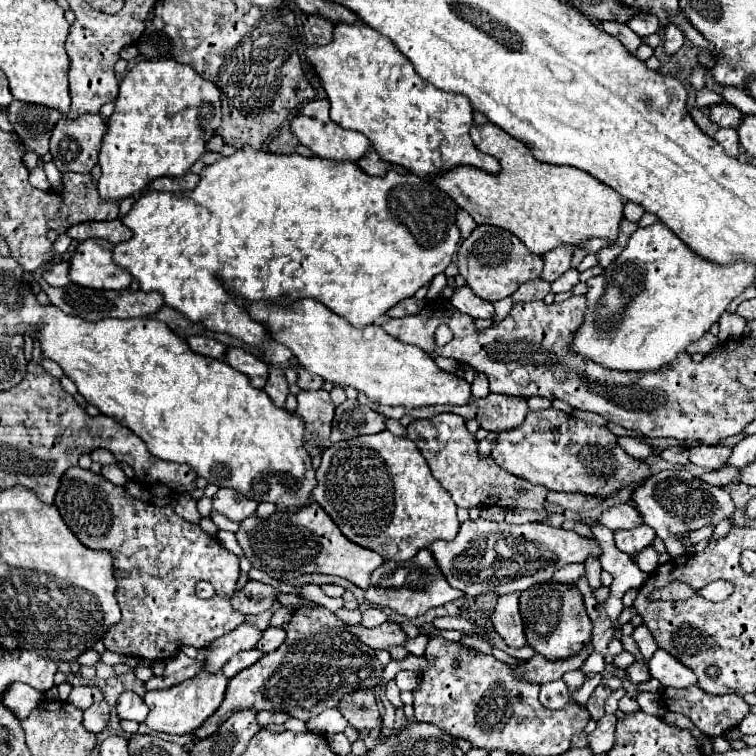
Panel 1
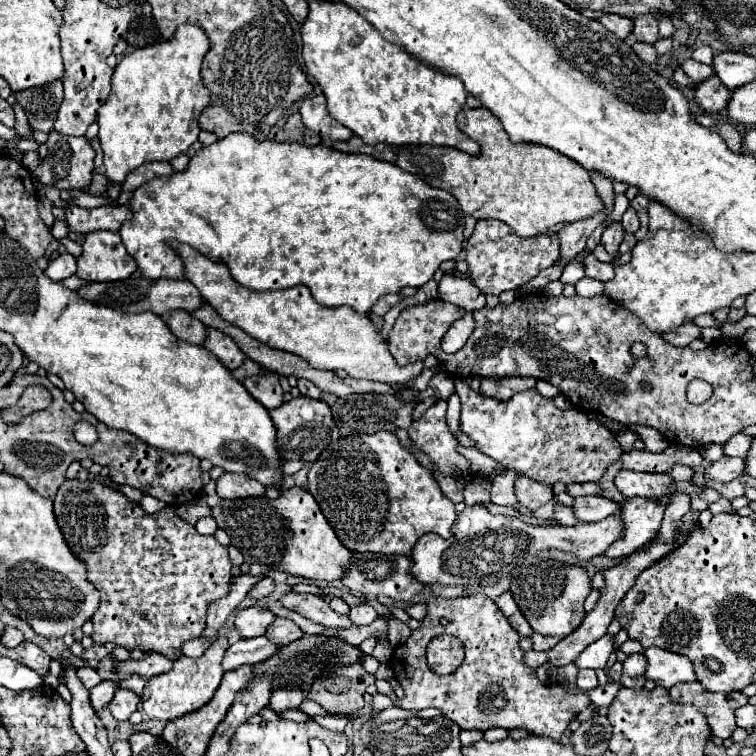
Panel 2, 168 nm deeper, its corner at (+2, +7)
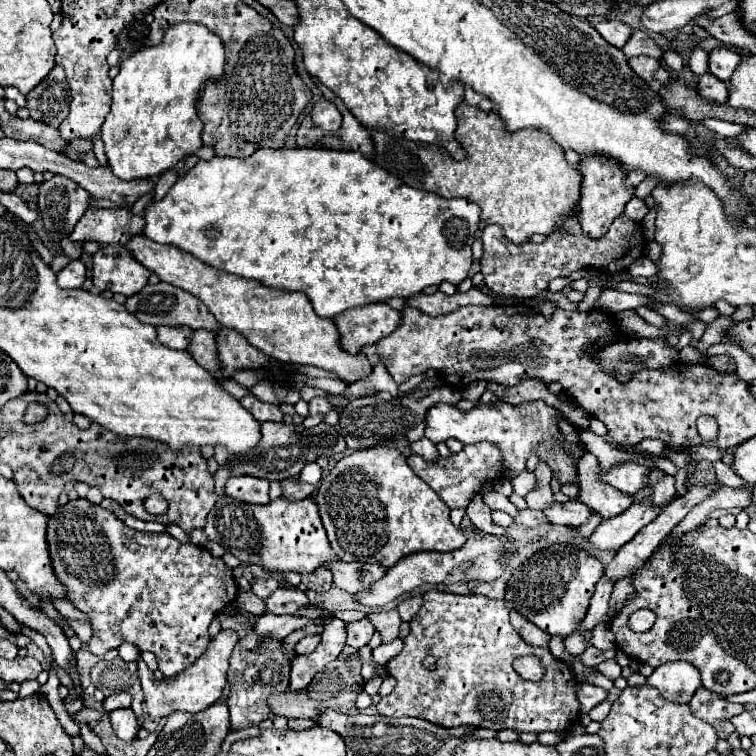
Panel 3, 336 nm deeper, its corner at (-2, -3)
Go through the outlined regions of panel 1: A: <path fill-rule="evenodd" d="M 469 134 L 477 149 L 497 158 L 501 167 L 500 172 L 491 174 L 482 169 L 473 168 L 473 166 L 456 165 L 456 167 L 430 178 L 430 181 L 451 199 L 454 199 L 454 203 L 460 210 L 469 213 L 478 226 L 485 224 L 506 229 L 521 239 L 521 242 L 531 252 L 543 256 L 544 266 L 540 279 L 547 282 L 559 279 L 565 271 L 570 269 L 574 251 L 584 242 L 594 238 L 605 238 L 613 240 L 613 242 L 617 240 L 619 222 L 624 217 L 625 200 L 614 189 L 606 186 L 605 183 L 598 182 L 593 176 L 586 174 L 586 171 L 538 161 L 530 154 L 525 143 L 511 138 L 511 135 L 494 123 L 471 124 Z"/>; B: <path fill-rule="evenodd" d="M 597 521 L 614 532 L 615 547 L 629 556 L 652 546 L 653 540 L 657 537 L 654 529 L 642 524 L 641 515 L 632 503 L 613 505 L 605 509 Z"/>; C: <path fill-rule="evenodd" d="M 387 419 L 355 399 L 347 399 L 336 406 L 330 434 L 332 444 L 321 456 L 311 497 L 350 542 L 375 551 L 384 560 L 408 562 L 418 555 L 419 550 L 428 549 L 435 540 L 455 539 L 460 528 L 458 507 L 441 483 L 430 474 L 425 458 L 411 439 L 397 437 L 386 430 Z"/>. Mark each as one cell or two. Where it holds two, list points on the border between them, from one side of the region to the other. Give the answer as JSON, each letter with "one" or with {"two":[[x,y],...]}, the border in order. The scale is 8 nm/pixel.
{"A":{"two":[[577,246],[573,243],[566,243],[542,255]]},"B":{"two":[[641,524],[639,523],[627,529],[617,529],[614,532]]},"C":{"two":[[386,430],[338,440],[332,444]]}}

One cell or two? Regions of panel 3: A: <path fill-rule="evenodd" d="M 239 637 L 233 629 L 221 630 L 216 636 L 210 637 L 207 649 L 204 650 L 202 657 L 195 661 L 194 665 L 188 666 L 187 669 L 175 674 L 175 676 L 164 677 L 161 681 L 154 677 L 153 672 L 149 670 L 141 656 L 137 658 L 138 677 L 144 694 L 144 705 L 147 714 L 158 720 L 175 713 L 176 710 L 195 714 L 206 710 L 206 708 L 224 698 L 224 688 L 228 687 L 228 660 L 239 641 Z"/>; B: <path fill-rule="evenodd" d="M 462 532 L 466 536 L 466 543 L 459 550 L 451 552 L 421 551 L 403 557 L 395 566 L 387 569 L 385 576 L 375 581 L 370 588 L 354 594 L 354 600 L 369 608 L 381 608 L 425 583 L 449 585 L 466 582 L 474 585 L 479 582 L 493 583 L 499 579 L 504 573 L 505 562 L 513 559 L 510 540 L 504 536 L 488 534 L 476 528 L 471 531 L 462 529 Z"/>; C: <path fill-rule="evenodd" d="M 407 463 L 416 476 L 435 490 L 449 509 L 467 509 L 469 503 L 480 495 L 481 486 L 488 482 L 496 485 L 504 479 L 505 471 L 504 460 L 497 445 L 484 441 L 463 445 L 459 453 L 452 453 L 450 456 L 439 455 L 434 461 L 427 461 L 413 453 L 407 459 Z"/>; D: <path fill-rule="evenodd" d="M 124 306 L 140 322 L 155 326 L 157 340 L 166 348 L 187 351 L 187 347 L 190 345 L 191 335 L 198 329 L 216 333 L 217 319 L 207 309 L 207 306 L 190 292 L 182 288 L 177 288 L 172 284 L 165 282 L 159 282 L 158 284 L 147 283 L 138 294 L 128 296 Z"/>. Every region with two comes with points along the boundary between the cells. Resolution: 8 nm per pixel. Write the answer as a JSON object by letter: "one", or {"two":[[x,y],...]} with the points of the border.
{"A":"one","B":"one","C":"one","D":{"two":[[155,326],[159,324],[186,325],[194,330]]}}

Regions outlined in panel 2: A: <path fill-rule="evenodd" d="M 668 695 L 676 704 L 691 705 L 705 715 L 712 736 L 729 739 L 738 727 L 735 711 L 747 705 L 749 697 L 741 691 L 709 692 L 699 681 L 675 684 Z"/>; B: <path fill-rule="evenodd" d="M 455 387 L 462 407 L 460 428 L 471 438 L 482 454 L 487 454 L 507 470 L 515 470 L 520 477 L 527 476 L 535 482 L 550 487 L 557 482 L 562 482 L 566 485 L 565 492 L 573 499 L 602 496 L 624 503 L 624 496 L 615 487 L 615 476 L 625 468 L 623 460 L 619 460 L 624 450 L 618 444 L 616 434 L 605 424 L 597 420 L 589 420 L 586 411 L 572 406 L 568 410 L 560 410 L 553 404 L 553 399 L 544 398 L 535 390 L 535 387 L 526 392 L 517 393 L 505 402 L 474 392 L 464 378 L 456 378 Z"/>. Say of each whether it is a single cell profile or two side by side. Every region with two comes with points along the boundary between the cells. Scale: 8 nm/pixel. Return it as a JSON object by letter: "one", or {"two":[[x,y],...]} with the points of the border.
{"A":"one","B":{"two":[[619,460],[614,461],[595,482],[572,482],[566,485]]}}

